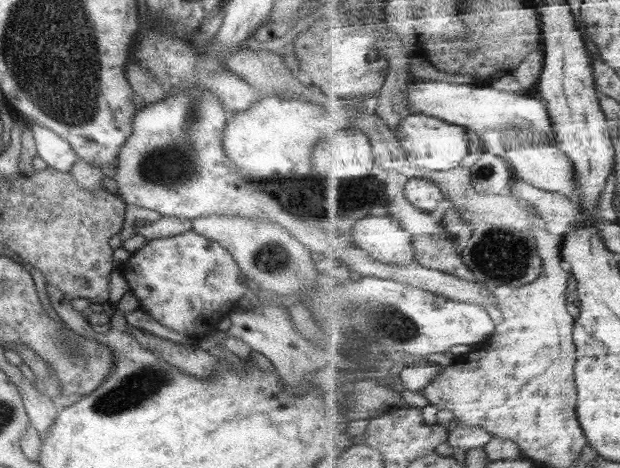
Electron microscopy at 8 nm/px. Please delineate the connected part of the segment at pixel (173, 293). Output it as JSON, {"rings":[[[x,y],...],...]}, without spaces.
{"rings":[[[193,230],[171,237],[147,240],[143,247],[130,252],[130,256],[121,263],[121,270],[127,280],[128,290],[139,301],[139,310],[157,323],[161,323],[163,327],[187,337],[198,338],[199,342],[216,333],[218,322],[228,316],[239,297],[249,292],[245,283],[246,277],[241,273],[232,255],[220,243],[207,239]]]}

